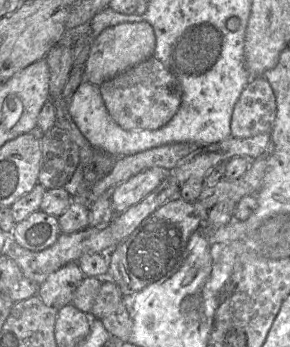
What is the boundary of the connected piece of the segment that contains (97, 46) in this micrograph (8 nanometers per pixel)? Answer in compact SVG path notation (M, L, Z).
M127 22L105 28L93 39L84 65L84 79L99 86L104 81L154 56L156 36L148 22Z

